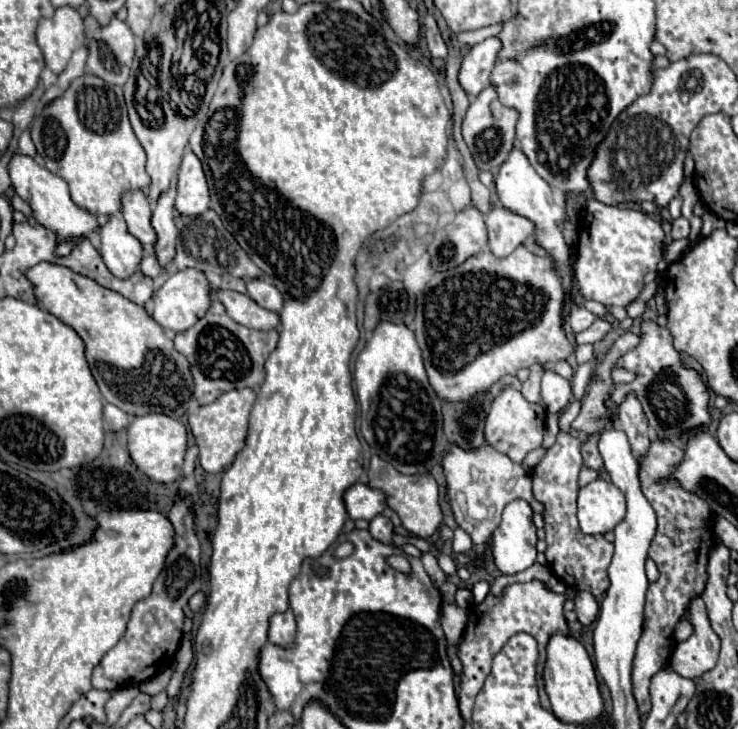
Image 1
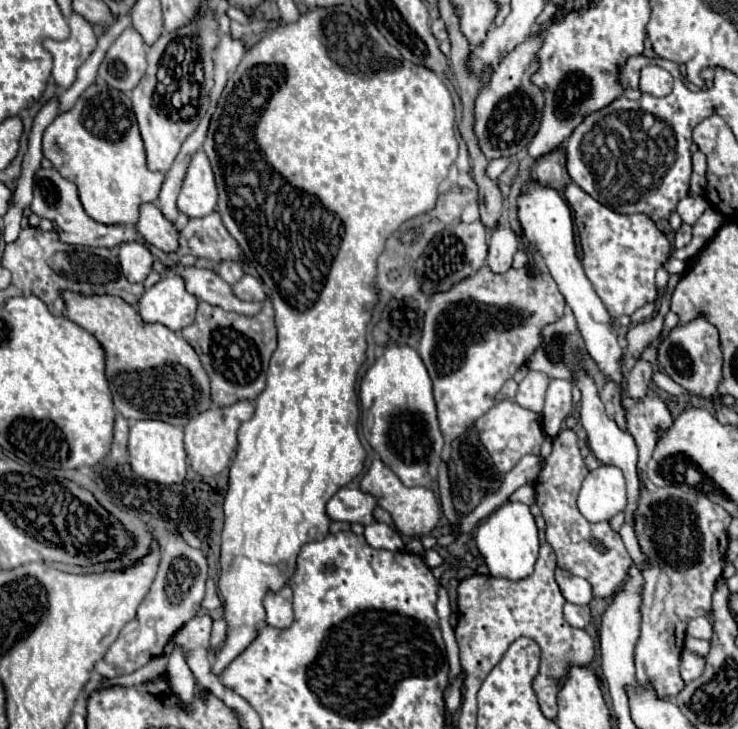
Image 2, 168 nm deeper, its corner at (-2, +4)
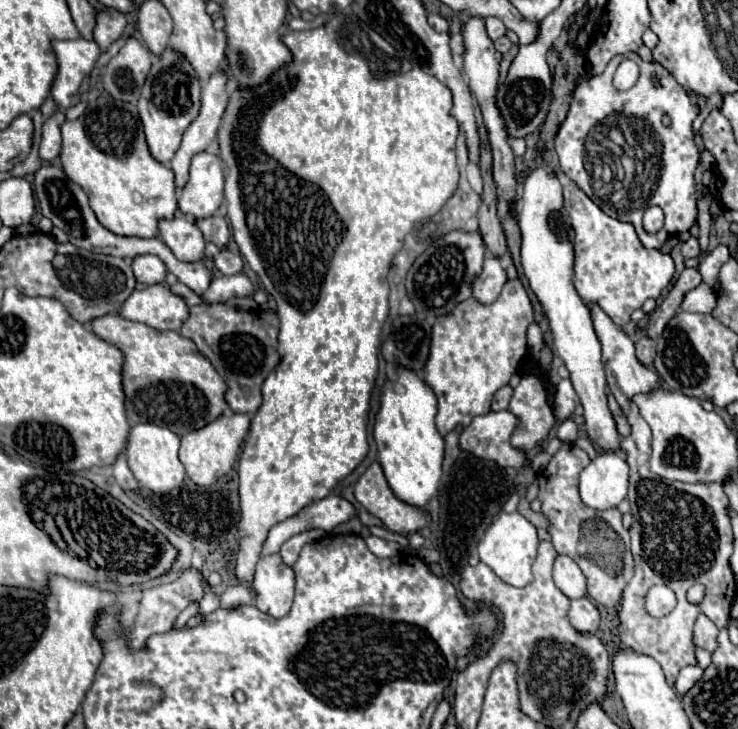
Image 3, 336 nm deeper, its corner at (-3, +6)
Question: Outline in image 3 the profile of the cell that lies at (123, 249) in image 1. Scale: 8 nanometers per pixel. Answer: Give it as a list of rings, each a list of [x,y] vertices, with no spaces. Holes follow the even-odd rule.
[[[140,255],[132,263],[136,281],[144,285],[158,285],[166,279],[166,265],[156,255]]]

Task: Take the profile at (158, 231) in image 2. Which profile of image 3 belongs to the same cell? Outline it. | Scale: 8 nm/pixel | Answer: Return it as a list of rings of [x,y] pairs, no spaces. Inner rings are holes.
[[[177,209],[172,221],[160,221],[160,239],[172,249],[172,253],[186,263],[196,263],[204,259],[204,237],[194,223],[183,219],[184,214]]]

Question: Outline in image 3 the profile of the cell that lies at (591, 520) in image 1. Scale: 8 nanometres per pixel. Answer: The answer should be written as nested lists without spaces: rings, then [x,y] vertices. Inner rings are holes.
[[[602,451],[580,473],[580,497],[596,511],[616,507],[626,493],[628,463],[616,451]]]

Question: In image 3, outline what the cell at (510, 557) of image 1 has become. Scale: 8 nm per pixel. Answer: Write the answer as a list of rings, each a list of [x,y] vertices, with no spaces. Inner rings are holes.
[[[518,511],[516,513],[500,513],[498,519],[488,527],[484,537],[478,543],[478,557],[482,563],[486,563],[500,581],[512,587],[524,587],[532,581],[532,563],[536,559],[538,549],[538,537],[536,527],[524,519]]]

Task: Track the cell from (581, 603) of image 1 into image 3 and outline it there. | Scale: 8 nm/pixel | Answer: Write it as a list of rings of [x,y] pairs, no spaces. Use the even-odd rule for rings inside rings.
[[[558,555],[554,561],[554,583],[570,599],[586,595],[586,577],[580,567],[566,555]]]

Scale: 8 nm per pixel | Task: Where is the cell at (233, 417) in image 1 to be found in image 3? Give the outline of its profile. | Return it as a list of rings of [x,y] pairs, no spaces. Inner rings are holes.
[[[224,413],[214,423],[208,423],[204,429],[184,435],[178,455],[186,469],[186,475],[200,487],[214,485],[220,477],[224,477],[232,469],[240,451],[240,443],[244,441],[244,435],[248,433],[248,427],[250,427],[250,415]]]

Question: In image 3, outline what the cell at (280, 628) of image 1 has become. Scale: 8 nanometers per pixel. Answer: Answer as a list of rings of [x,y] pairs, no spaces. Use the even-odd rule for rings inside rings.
[[[280,553],[260,557],[252,579],[252,591],[254,605],[260,611],[272,617],[284,617],[290,611],[294,599],[294,571],[290,565],[284,565]]]

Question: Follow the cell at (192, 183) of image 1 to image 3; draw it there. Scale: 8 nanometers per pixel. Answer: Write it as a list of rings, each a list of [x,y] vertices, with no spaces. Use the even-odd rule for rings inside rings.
[[[198,153],[192,157],[190,179],[182,187],[178,197],[178,207],[182,213],[200,217],[210,217],[220,207],[224,199],[224,173],[222,161],[212,153]]]

